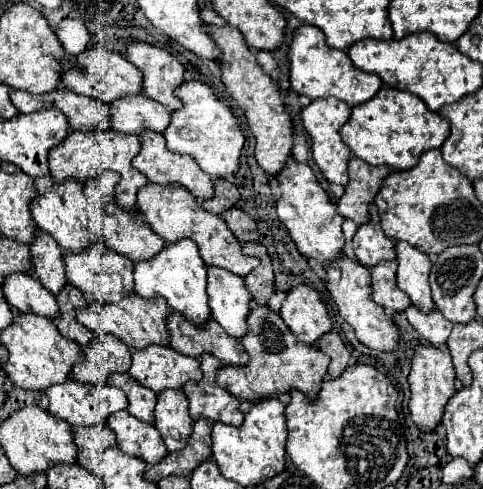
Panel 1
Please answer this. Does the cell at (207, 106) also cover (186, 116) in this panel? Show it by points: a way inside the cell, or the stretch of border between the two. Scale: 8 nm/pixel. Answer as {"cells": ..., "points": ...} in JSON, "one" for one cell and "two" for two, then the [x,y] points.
{"cells":"one","points":[[186,115]]}

